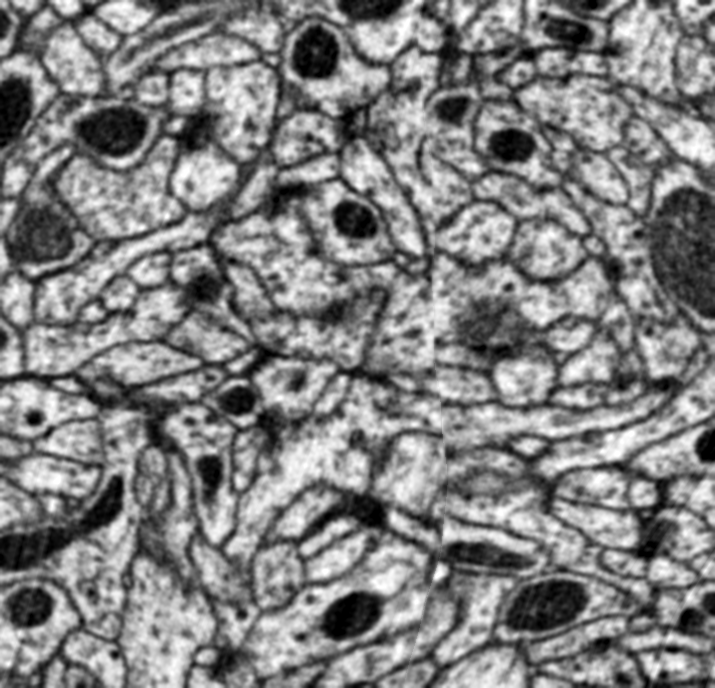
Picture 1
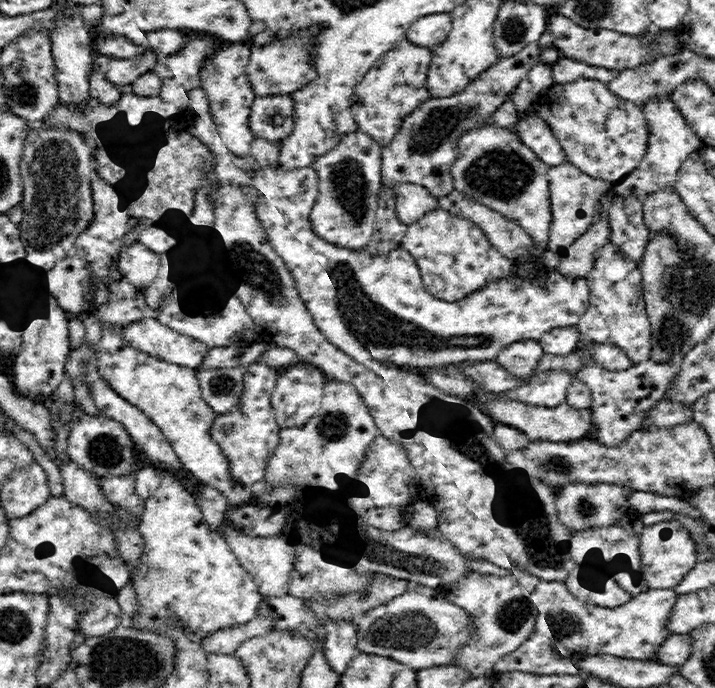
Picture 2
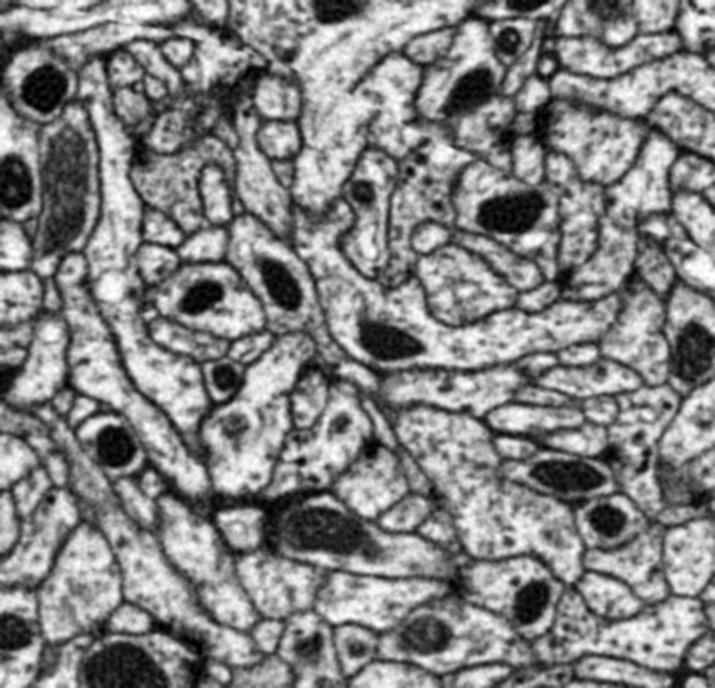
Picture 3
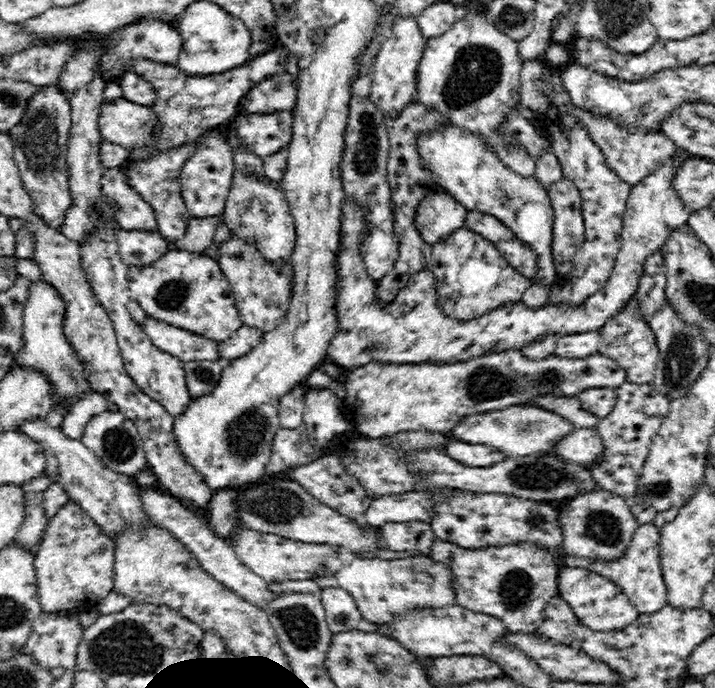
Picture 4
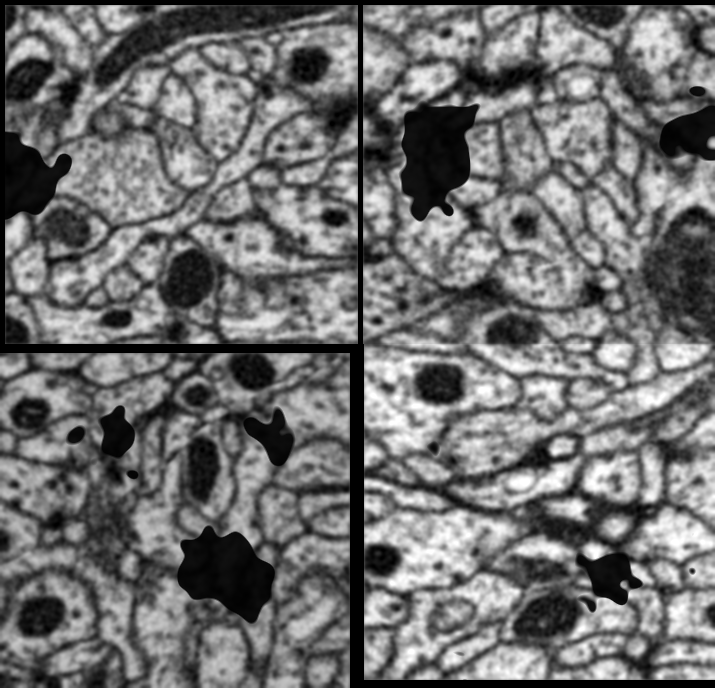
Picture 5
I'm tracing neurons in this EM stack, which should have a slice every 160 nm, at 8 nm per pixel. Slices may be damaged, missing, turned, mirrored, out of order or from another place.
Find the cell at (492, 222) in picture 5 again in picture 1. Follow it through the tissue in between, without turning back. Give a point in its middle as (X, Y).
(524, 201)

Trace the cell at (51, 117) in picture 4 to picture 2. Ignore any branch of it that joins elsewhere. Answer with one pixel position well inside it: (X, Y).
(58, 173)

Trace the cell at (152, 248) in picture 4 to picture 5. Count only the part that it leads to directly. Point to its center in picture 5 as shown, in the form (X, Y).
(122, 285)

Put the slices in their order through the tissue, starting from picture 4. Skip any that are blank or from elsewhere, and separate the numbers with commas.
4, 3, 2, 1, 5

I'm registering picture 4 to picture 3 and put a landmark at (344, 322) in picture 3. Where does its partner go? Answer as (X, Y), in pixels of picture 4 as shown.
(336, 325)

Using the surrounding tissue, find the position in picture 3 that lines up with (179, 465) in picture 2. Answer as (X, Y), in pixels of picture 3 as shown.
(182, 462)

